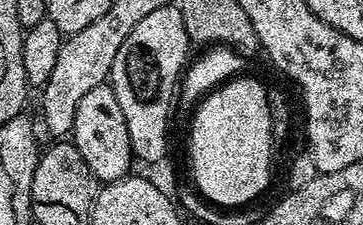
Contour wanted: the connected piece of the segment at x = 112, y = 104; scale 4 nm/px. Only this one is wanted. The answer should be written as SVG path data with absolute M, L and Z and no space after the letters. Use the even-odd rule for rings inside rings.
M108 83L95 86L75 106L75 118L71 142L83 154L83 162L99 182L123 180L130 175L132 164L135 164L131 134L127 134L127 118L123 118L123 109L119 107L119 98Z

